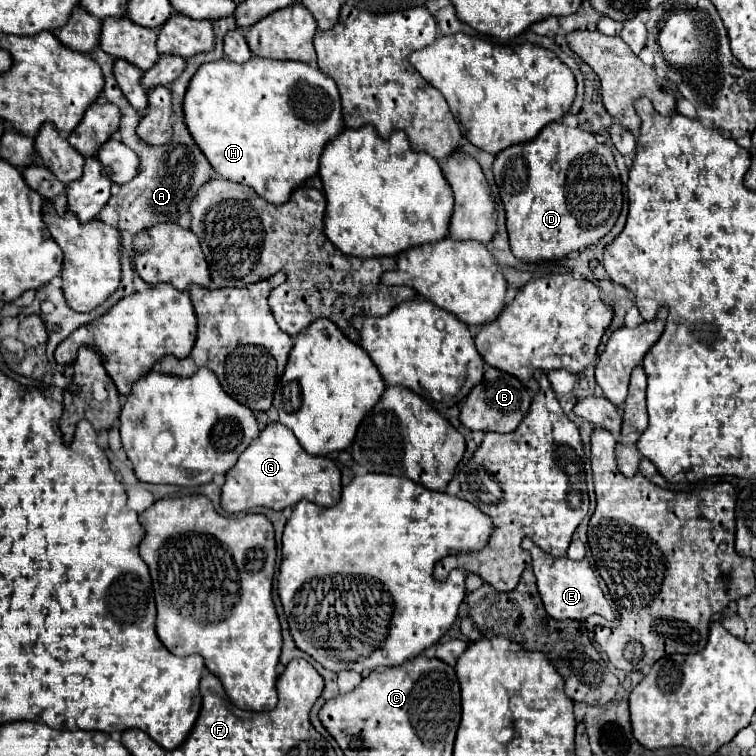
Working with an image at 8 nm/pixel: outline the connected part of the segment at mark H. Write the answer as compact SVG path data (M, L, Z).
M253 57L245 65L221 59L199 67L185 93L185 123L213 169L235 183L249 185L257 195L273 205L287 203L291 193L319 171L319 159L325 145L343 129L341 99L335 81L323 71L301 61L273 61Z

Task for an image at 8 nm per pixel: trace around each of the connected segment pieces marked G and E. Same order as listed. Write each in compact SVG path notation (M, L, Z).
M269 423L261 435L239 455L235 467L227 471L221 505L227 513L243 513L253 507L269 507L281 511L293 507L301 499L309 499L321 507L333 507L341 497L341 473L329 457L309 455L295 435L281 423Z
M529 543L527 549L533 557L531 567L533 567L533 573L537 577L539 595L543 599L545 611L553 619L579 619L579 621L583 621L593 613L603 615L607 619L615 619L615 613L613 613L611 605L607 603L607 599L605 599L605 595L599 587L599 581L597 581L587 559L583 559L583 561L573 561L569 557L555 559L555 557L543 553L537 545L531 545L531 543Z

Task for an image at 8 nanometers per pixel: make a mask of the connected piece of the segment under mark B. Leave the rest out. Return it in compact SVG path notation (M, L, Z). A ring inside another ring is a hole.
M489 367L483 375L483 381L473 387L467 395L465 403L461 405L459 421L471 431L497 431L497 433L511 433L519 427L531 407L531 393L529 389L513 375Z

